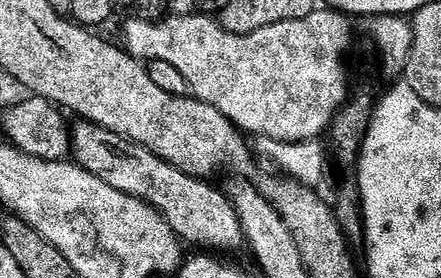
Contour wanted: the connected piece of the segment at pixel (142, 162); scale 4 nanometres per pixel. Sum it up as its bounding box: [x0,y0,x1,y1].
[74,126,245,252]

